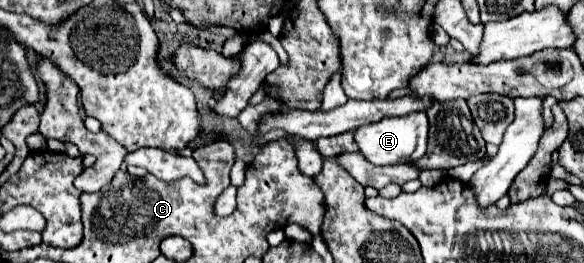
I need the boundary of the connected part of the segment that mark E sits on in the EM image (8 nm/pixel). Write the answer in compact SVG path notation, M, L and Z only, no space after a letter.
M410 112L404 116L386 116L378 122L364 124L356 128L354 134L360 152L376 166L390 166L390 164L404 164L412 162L414 152L418 150L424 154L426 150L426 138L428 138L428 118L424 112Z

